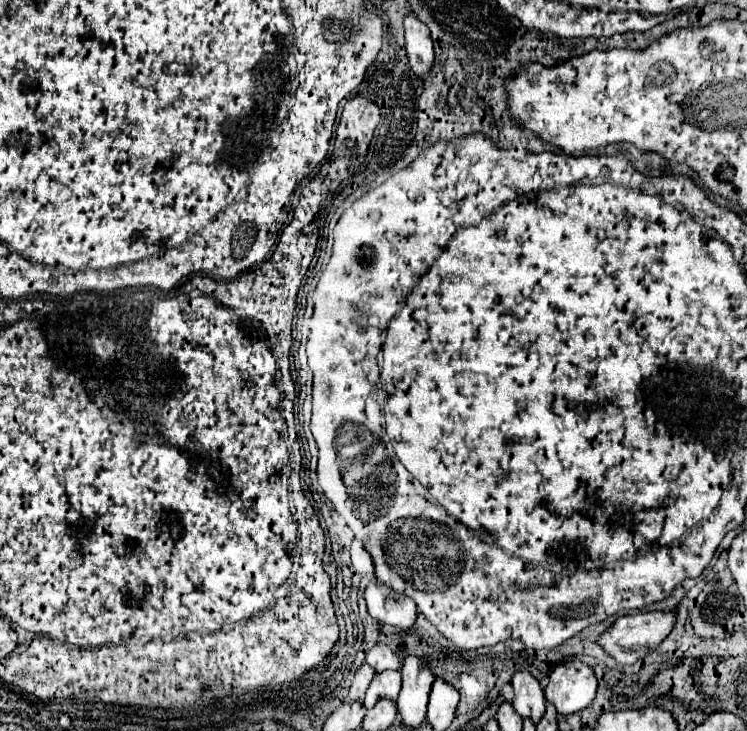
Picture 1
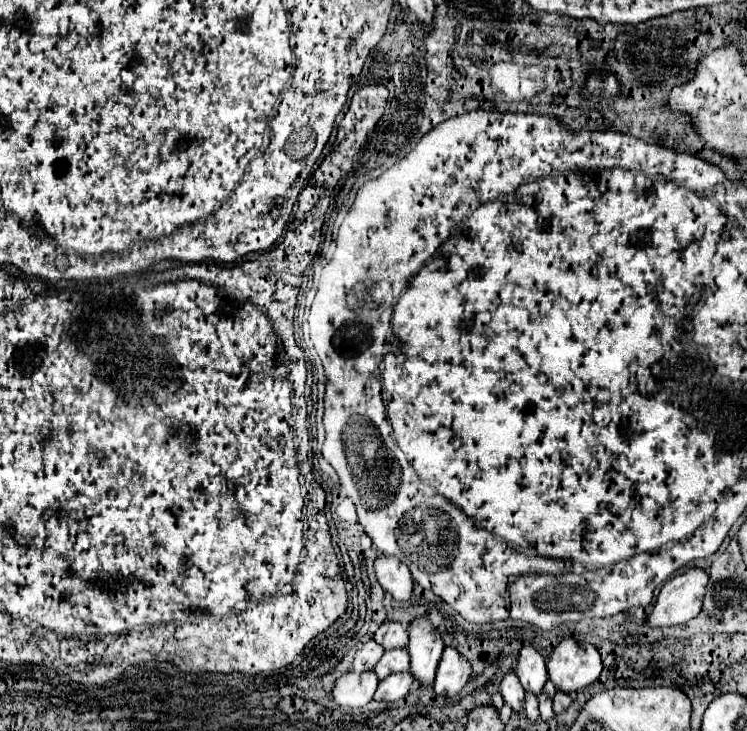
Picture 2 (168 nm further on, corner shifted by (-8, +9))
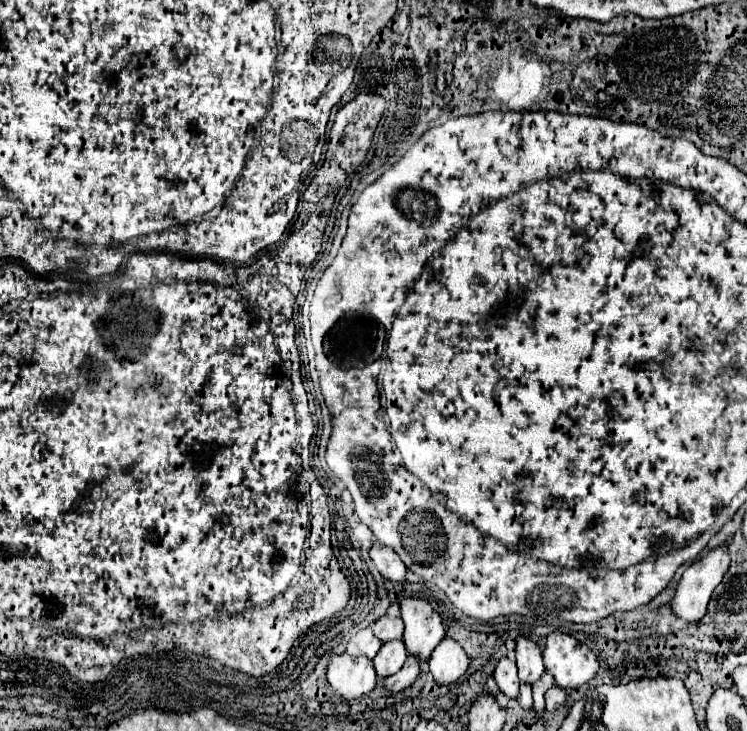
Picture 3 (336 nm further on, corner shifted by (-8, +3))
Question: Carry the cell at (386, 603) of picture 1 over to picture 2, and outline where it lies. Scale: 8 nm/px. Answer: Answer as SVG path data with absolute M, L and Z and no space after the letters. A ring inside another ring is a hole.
M378 555L374 561L374 569L384 591L388 591L396 601L410 599L414 581L412 581L410 569L404 563L400 563L398 557Z

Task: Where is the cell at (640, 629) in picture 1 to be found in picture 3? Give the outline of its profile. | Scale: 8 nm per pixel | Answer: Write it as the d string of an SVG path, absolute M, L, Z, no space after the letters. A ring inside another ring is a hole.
M726 545L694 561L684 571L678 589L674 593L674 599L670 603L674 615L686 623L698 623L706 615L710 595L722 581L728 565L730 557L726 553Z

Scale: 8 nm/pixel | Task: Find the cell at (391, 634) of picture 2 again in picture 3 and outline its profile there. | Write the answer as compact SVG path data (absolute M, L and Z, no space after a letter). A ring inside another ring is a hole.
M380 617L374 625L374 635L382 641L382 643L388 643L392 639L402 639L402 633L404 633L404 621L400 617Z

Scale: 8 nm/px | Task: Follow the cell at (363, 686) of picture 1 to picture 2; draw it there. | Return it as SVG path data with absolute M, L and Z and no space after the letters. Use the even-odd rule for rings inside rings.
M370 639L356 651L352 667L354 669L372 669L376 665L376 661L382 657L382 653L384 653L384 647L378 645L374 639Z

